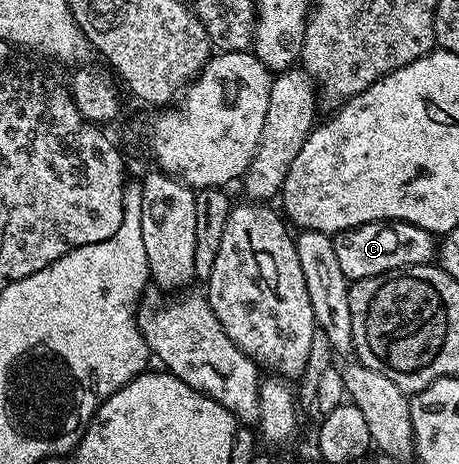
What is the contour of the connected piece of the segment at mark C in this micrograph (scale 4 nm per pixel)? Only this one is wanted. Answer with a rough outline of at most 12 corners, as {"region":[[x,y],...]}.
{"region":[[365,223],[333,236],[351,281],[430,263],[436,239],[411,223]]}

